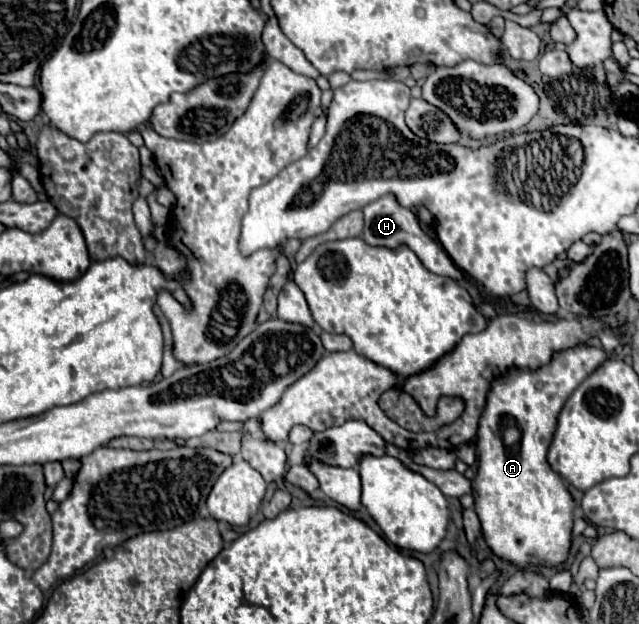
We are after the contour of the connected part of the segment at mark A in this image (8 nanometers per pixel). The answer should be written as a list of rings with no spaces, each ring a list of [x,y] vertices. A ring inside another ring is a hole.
[[[579,345],[575,349],[559,351],[551,359],[549,365],[537,371],[519,371],[513,369],[505,377],[497,379],[491,385],[487,395],[487,407],[479,421],[477,435],[477,453],[479,467],[477,475],[471,479],[475,513],[481,519],[481,529],[491,551],[511,561],[513,565],[527,569],[531,565],[537,567],[559,567],[567,561],[571,549],[571,529],[573,529],[573,497],[567,491],[559,473],[555,473],[547,461],[547,449],[553,441],[553,433],[557,429],[557,417],[567,397],[577,389],[577,385],[589,377],[603,361],[607,353],[597,347]]]

